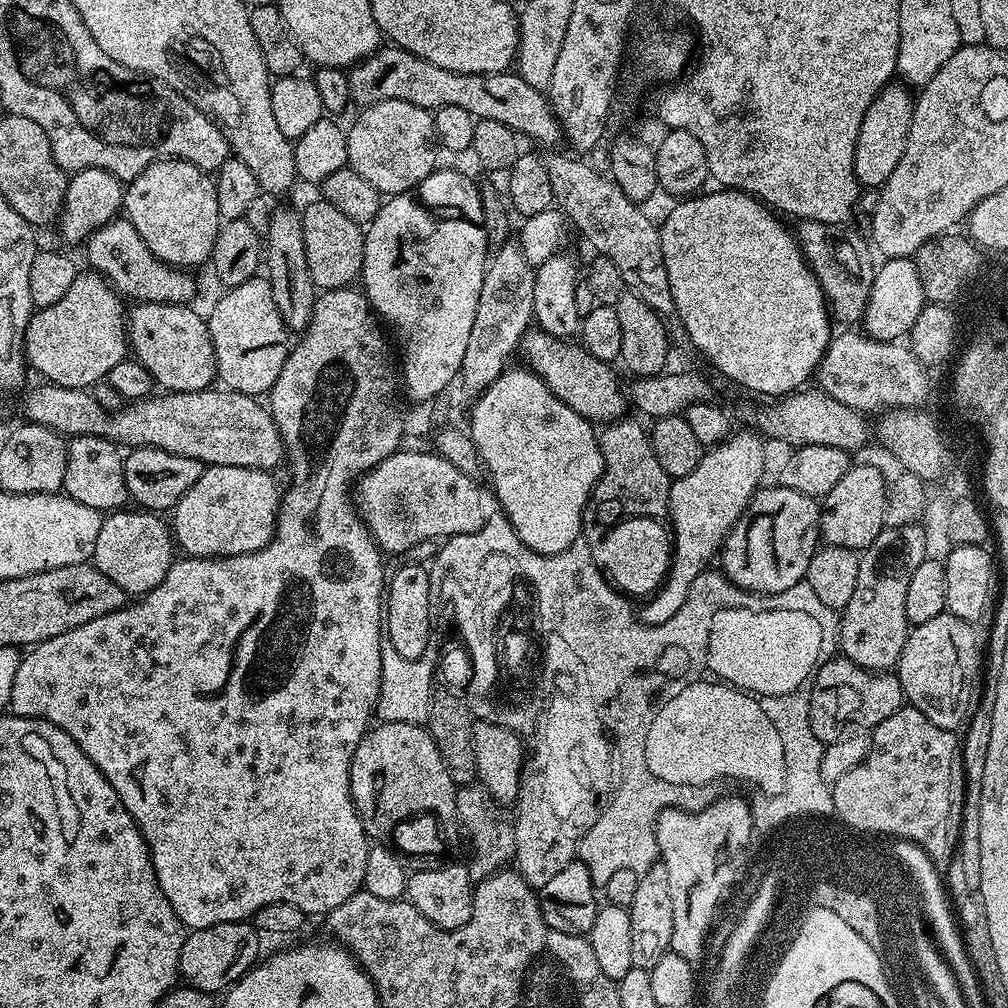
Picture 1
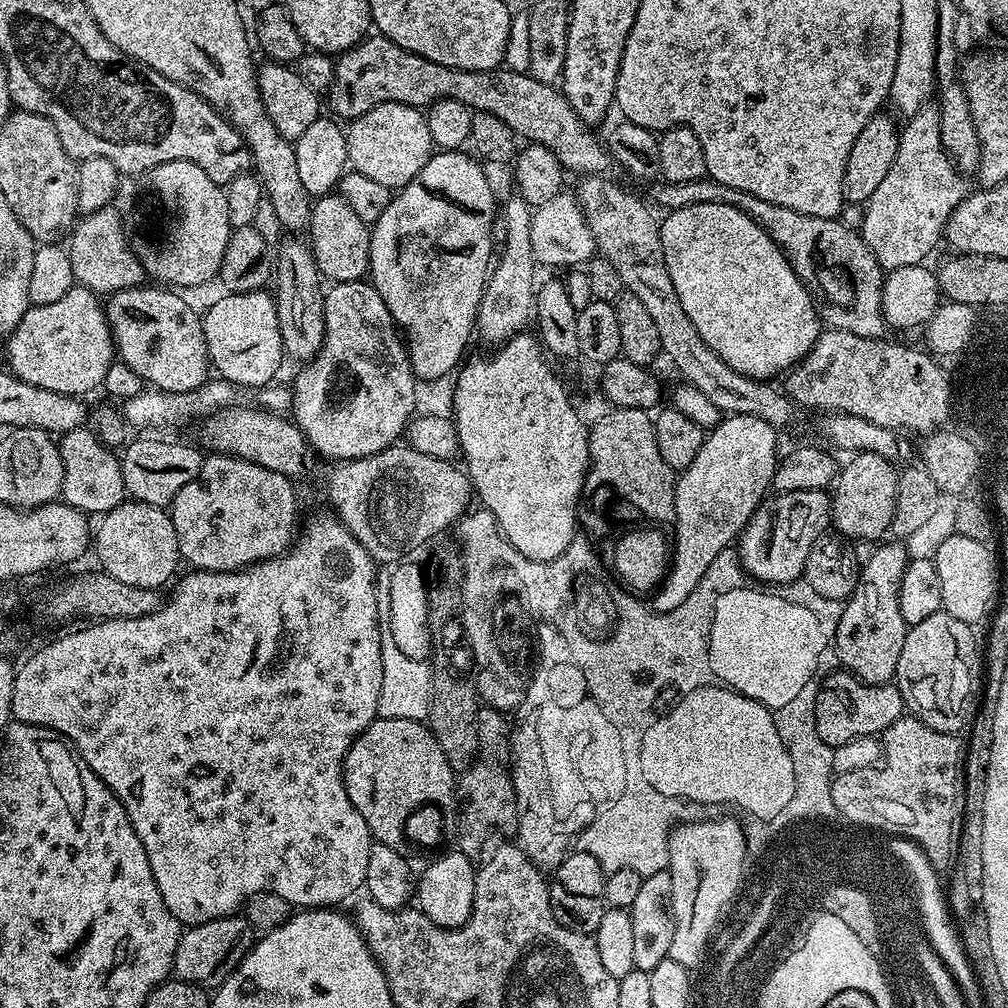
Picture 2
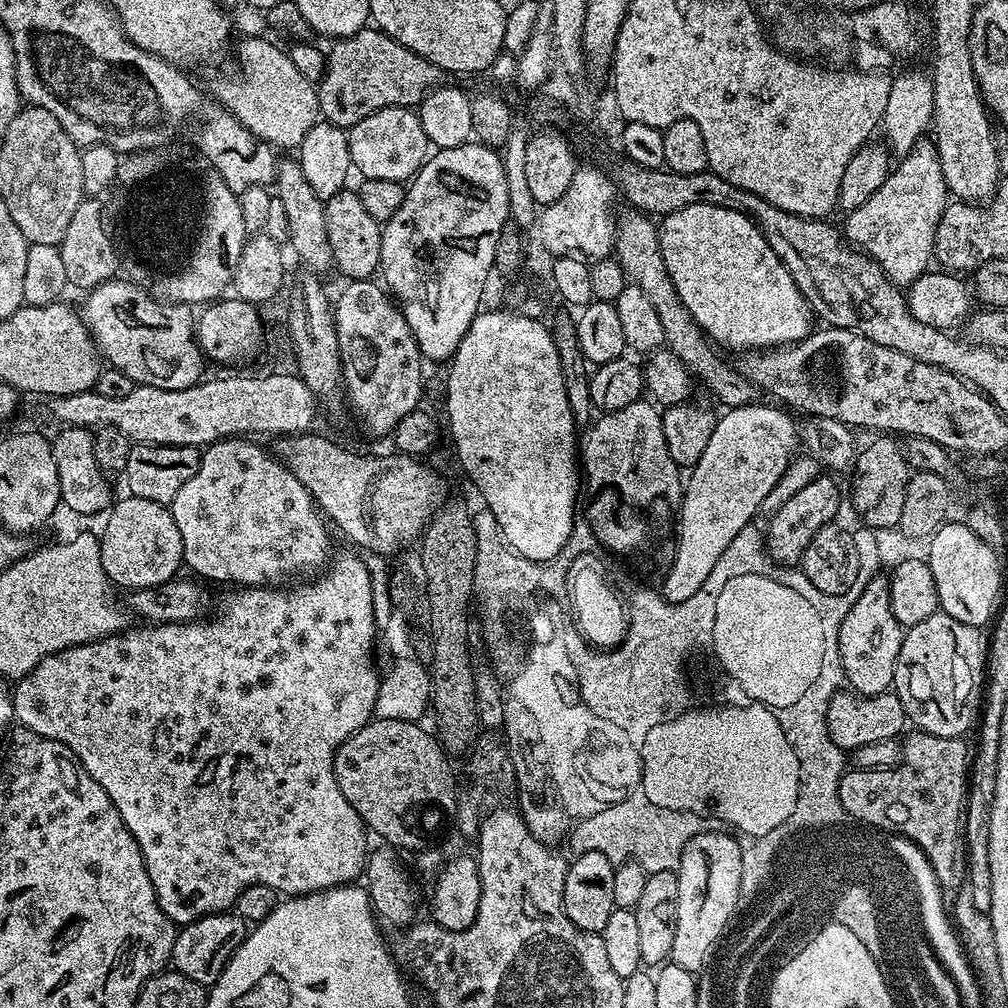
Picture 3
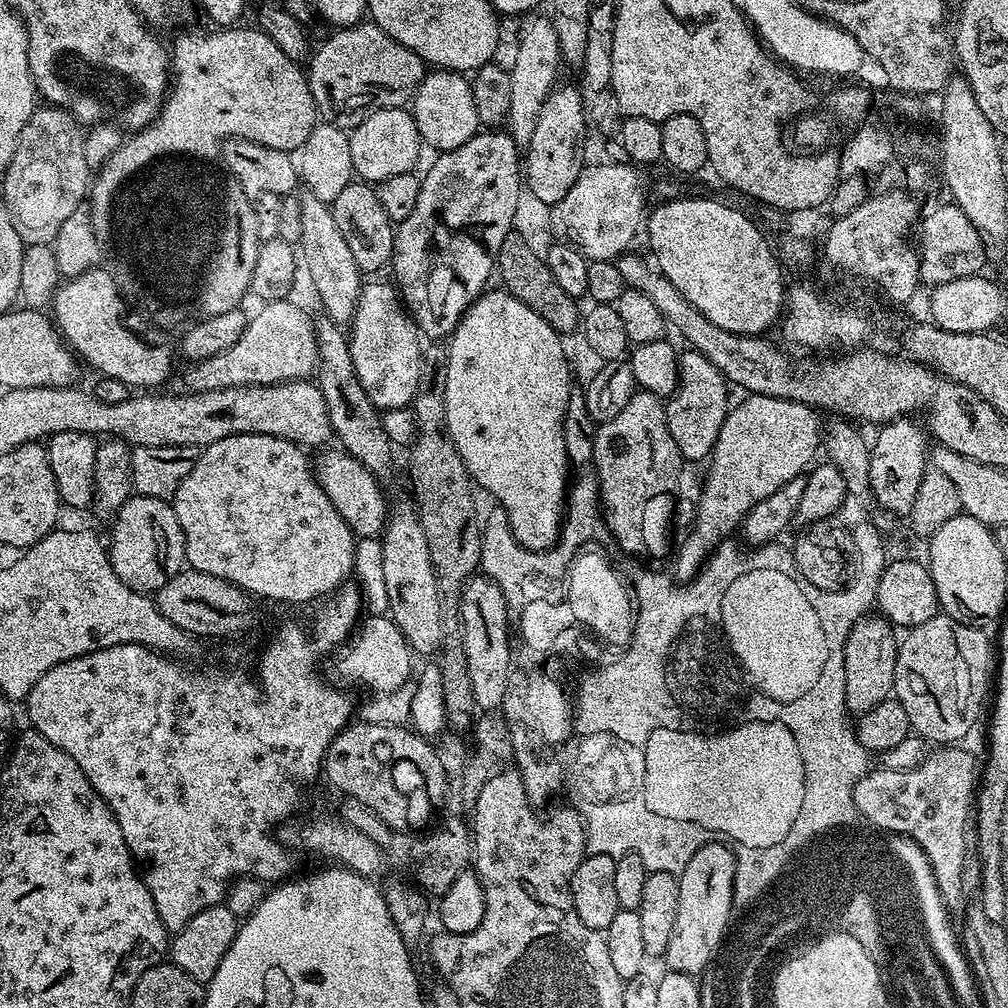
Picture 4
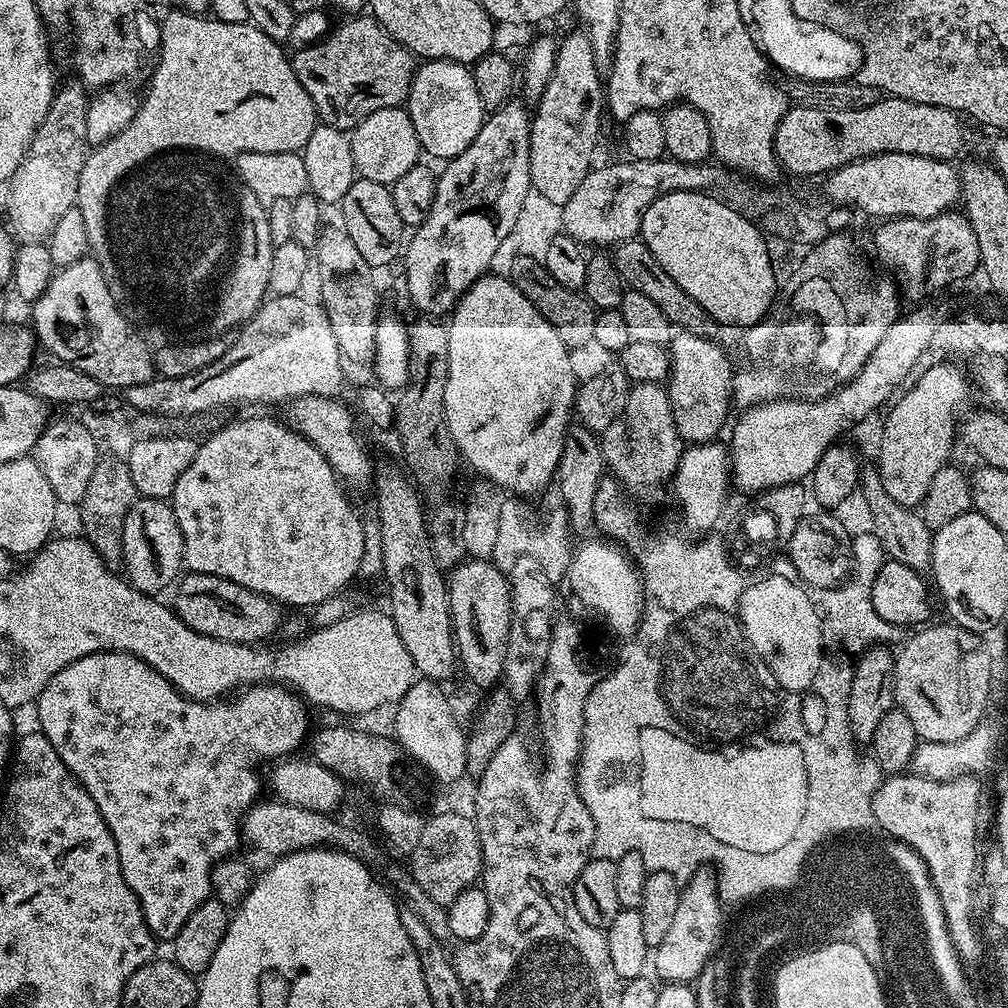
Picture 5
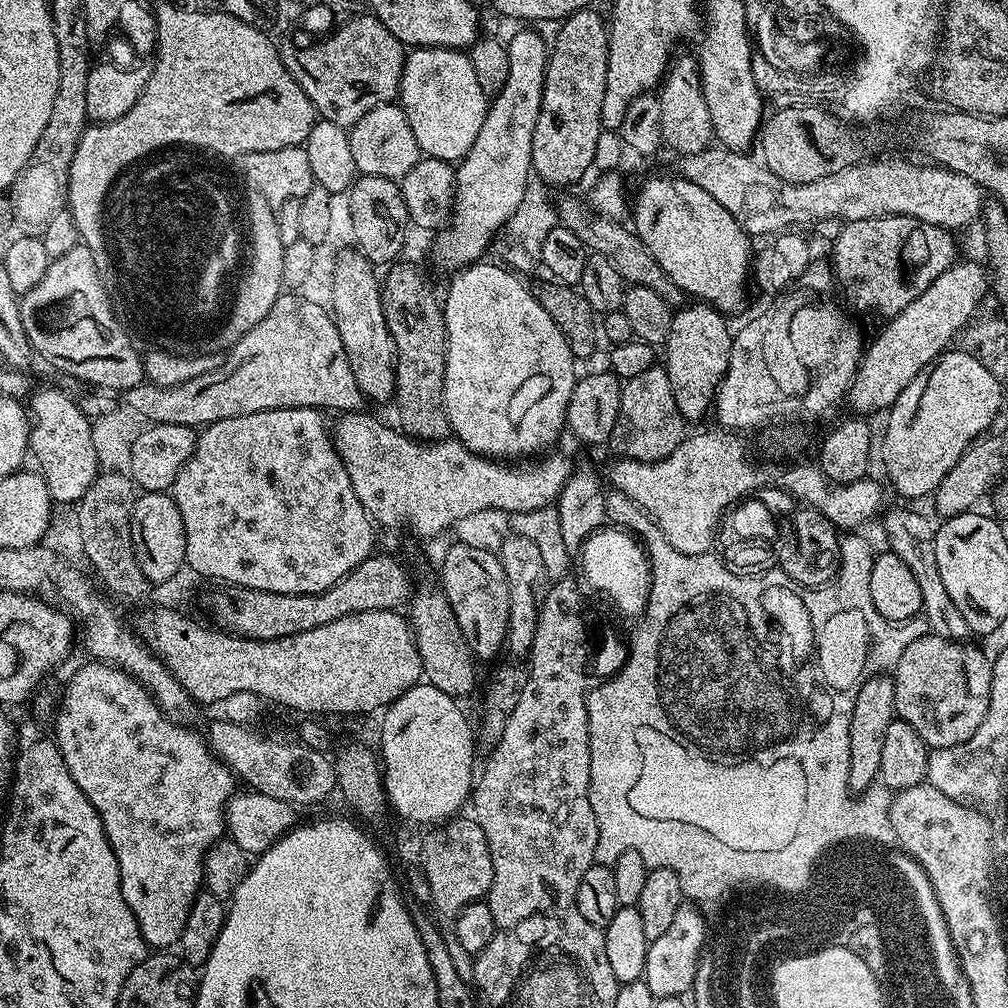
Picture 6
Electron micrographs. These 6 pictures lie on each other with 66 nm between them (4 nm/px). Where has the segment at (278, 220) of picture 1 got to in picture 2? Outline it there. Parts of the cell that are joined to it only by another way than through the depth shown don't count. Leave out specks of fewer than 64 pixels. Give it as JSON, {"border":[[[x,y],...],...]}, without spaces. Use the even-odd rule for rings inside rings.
{"border":[[[300,238],[281,239],[275,252],[274,284],[276,280],[276,292],[274,291],[274,299],[278,310],[278,330],[282,330],[284,355],[289,361],[307,362],[320,353],[320,347],[324,344],[326,288],[322,283],[316,260],[312,256],[311,247],[305,241],[303,244]]]}

